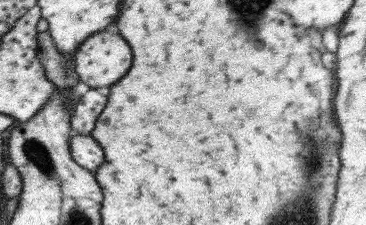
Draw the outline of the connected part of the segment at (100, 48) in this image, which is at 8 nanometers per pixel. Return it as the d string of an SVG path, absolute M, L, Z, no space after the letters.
M110 31L88 37L76 51L75 73L90 89L104 89L118 83L132 67L128 41Z

